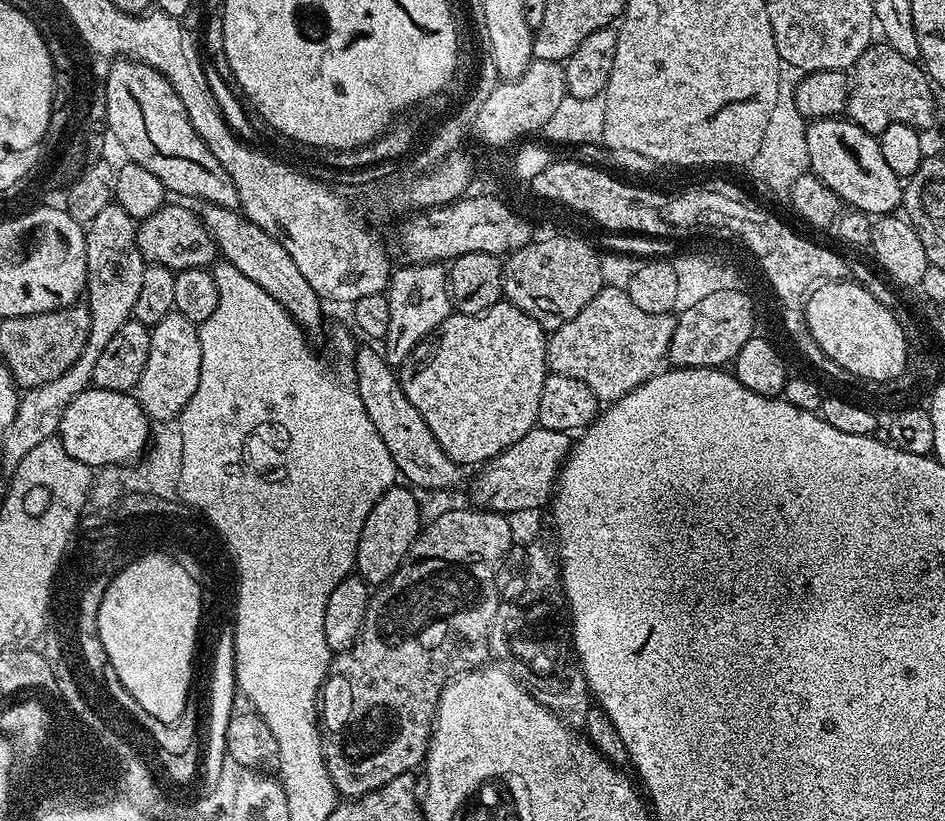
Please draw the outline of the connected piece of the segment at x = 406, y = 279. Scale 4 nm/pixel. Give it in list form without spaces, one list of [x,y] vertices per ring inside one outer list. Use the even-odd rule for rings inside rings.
[[[443,263],[410,264],[393,271],[386,289],[390,302],[390,330],[382,341],[384,359],[399,366],[413,355],[423,336],[431,337],[440,323],[453,315],[452,297],[448,294],[448,273]]]

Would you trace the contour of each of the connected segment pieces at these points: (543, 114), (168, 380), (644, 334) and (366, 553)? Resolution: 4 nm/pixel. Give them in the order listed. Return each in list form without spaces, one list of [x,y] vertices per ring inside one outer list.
[[[533,59],[532,64],[526,71],[517,78],[517,80],[505,80],[506,87],[497,89],[497,93],[488,98],[488,104],[484,104],[484,132],[488,140],[498,142],[502,140],[506,147],[509,144],[523,141],[524,135],[539,130],[543,130],[546,122],[550,122],[550,114],[558,108],[562,98],[567,93],[568,86],[564,81],[563,67],[554,60],[537,60]]]
[[[173,311],[150,330],[150,353],[142,378],[134,392],[151,421],[170,422],[179,417],[198,388],[202,350],[199,327],[178,311]]]
[[[605,286],[586,310],[570,318],[570,322],[551,329],[546,346],[548,371],[586,382],[601,402],[613,404],[661,371],[675,325],[676,316],[672,312],[646,314],[646,310],[630,302],[623,287]]]
[[[394,486],[378,498],[374,510],[366,514],[366,526],[362,526],[362,534],[358,538],[355,571],[369,586],[379,586],[392,579],[422,531],[417,493],[411,487],[400,487]]]

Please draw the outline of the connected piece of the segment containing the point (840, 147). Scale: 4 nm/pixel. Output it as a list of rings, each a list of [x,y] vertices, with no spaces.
[[[827,118],[813,119],[805,136],[811,175],[817,176],[849,209],[879,218],[901,207],[904,199],[901,177],[886,166],[879,139],[873,133],[847,118]]]

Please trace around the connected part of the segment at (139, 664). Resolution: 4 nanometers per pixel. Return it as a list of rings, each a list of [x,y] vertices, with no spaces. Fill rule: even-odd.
[[[155,561],[147,567],[130,566],[128,572],[121,575],[120,580],[112,583],[112,593],[104,600],[104,612],[99,615],[100,632],[104,636],[104,645],[106,645],[106,654],[109,662],[116,672],[115,679],[120,681],[127,689],[136,692],[138,697],[138,706],[146,709],[146,714],[160,716],[165,723],[172,723],[179,715],[186,711],[188,704],[188,687],[192,684],[192,656],[197,655],[198,648],[192,644],[192,627],[194,626],[194,609],[199,604],[194,602],[194,586],[184,577],[184,574],[175,569],[173,565],[166,562]]]

